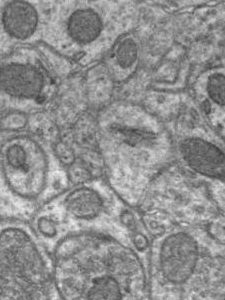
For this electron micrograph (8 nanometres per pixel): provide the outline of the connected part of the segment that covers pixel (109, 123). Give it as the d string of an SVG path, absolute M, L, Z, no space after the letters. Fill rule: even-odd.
M113 99L96 111L95 119L98 128L96 149L104 161L104 178L126 204L138 208L153 178L174 162L170 134L144 107L121 99Z

